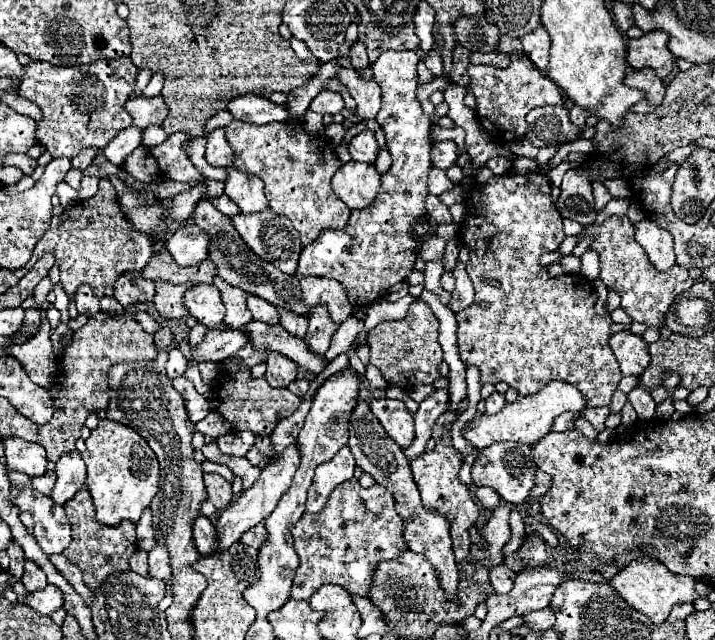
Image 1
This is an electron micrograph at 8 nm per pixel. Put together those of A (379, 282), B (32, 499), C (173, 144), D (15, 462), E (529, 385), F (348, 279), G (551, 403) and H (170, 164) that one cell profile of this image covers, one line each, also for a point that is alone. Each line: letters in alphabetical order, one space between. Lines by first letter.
A F
B
C H
D
E
G

